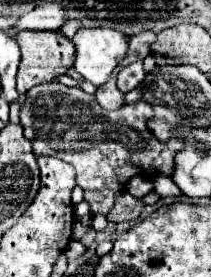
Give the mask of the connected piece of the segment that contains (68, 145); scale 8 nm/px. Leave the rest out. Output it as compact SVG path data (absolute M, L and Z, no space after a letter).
M59 81L57 83L43 83L43 85L35 85L25 103L21 105L21 127L25 131L25 137L33 143L33 151L35 155L49 155L49 157L57 157L69 165L75 167L77 171L77 185L85 191L85 201L89 203L91 215L107 215L113 205L115 205L115 197L119 193L125 191L127 183L131 177L135 175L173 175L173 159L175 155L181 151L183 143L177 139L169 139L165 143L161 143L153 131L147 127L147 121L153 117L153 107L145 101L133 103L133 105L125 105L117 111L105 111L101 109L101 105L97 103L97 99L93 95L87 95L81 89L73 89L73 87L65 87Z

